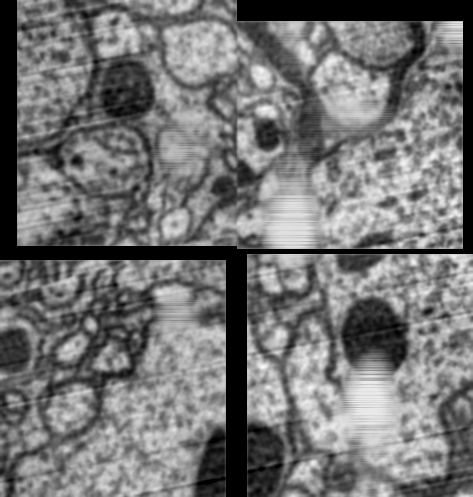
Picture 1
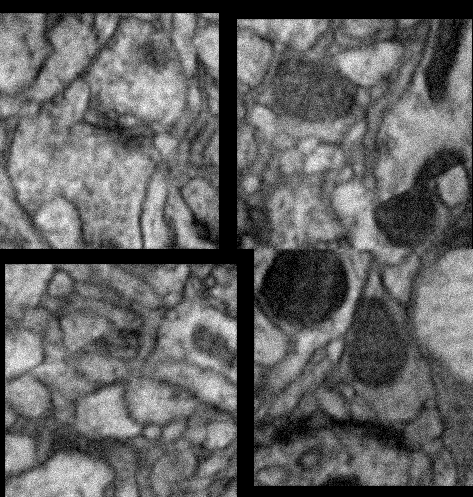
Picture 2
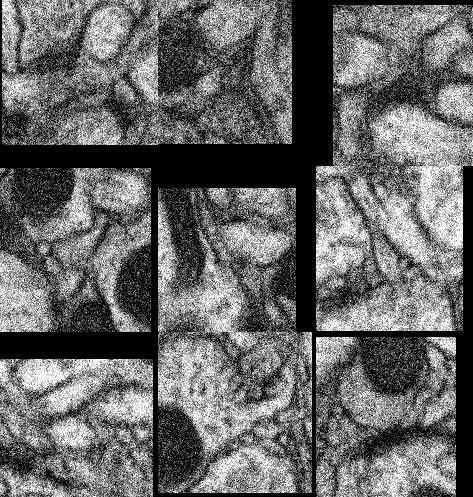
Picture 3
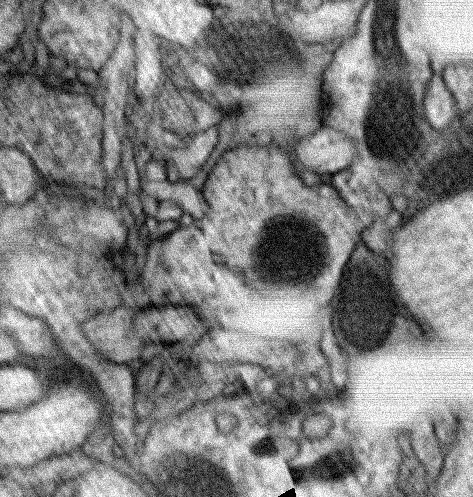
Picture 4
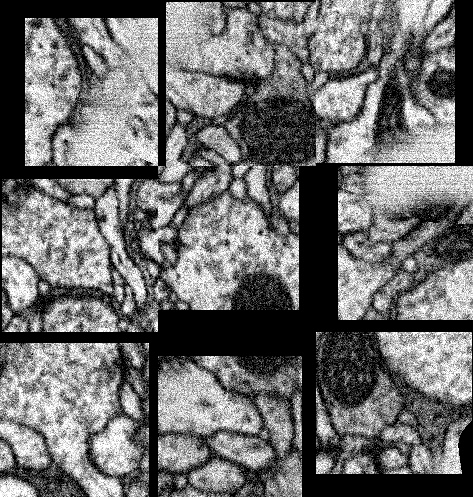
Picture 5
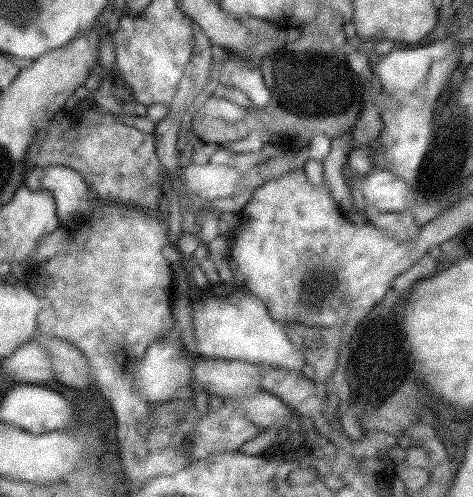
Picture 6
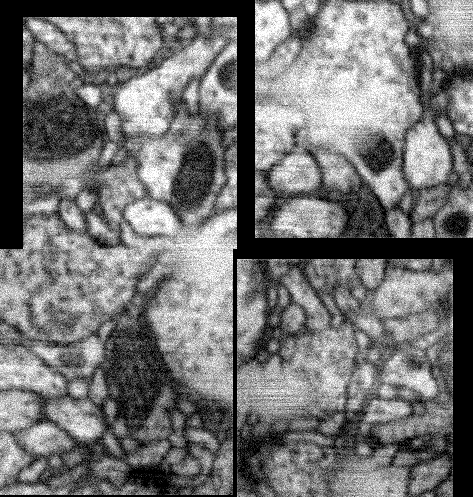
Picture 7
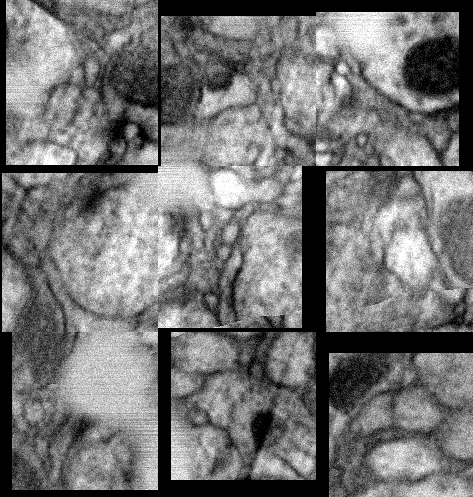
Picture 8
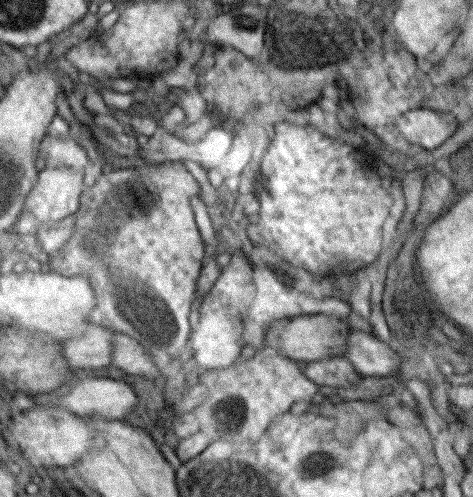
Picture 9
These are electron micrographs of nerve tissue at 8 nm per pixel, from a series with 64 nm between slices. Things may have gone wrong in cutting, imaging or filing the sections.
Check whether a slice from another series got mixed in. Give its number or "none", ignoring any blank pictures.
1

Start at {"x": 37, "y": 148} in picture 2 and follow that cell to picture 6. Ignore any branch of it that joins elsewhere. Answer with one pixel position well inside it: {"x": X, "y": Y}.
{"x": 119, "y": 163}

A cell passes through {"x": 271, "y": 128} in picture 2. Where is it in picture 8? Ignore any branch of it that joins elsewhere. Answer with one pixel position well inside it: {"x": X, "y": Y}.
{"x": 224, "y": 87}

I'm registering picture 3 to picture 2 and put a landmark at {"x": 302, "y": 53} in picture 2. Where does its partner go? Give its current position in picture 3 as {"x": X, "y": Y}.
{"x": 164, "y": 22}

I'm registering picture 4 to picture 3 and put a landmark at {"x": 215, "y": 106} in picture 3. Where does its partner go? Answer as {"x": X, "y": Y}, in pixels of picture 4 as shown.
{"x": 201, "y": 103}

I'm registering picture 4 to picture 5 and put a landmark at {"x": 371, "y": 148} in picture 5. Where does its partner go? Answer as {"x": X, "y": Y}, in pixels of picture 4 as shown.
{"x": 366, "y": 72}

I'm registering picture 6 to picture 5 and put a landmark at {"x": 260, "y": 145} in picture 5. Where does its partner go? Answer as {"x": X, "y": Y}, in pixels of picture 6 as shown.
{"x": 292, "y": 94}

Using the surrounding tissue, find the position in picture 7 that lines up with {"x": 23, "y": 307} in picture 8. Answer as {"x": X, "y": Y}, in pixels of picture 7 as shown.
{"x": 146, "y": 335}

